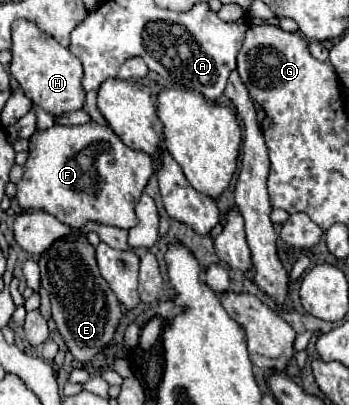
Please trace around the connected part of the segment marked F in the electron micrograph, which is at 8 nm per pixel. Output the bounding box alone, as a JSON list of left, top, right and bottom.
[17,121,153,229]

